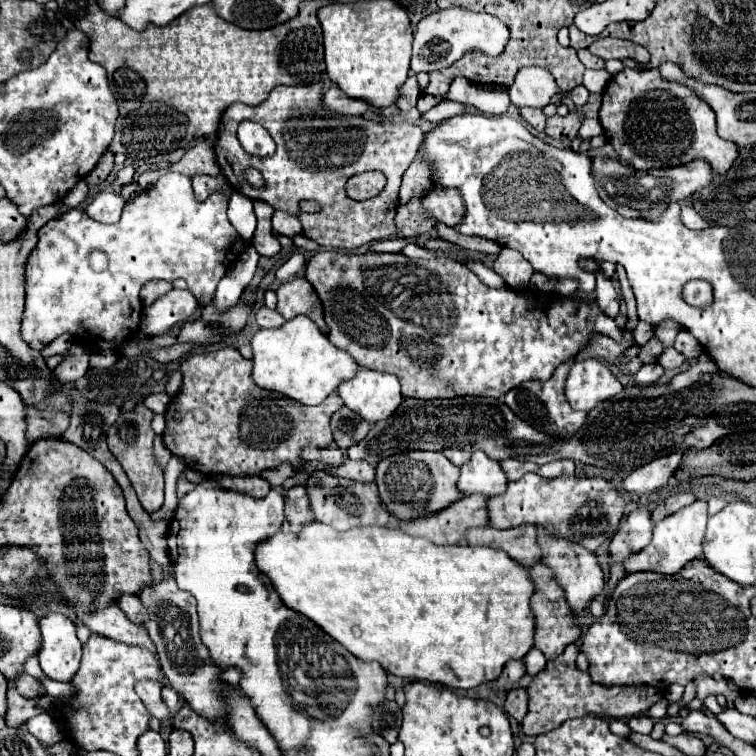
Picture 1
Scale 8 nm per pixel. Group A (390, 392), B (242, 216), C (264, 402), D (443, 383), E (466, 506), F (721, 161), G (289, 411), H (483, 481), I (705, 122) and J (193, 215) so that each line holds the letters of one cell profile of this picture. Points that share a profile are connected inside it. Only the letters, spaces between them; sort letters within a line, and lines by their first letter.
A
B
C G
D
E
F I
H
J

